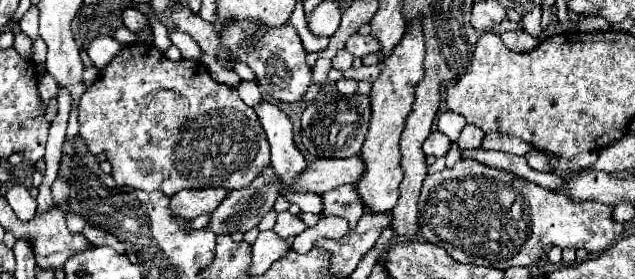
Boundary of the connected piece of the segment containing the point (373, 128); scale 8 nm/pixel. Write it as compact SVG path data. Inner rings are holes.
M414 21L410 29L406 31L406 35L402 37L402 41L392 51L392 55L382 61L382 73L374 81L374 87L370 93L372 119L368 125L368 135L364 139L362 151L360 151L360 159L364 159L364 175L360 175L354 187L364 207L376 213L390 213L398 203L398 185L402 181L398 141L404 127L404 119L410 113L412 103L414 103L414 87L424 77L422 59L424 59L422 27L418 21Z

